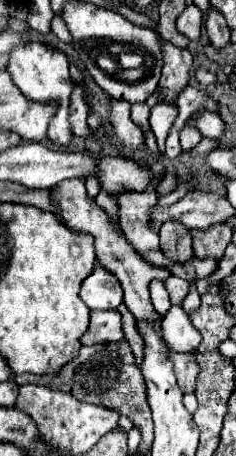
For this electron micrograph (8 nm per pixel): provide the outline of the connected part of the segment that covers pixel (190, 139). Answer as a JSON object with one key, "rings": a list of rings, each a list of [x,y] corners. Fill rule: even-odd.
{"rings":[[[188,119],[184,129],[182,129],[182,133],[180,133],[180,147],[182,147],[182,151],[190,151],[194,145],[200,143],[200,139],[202,139],[200,131],[194,127],[192,119]]]}

